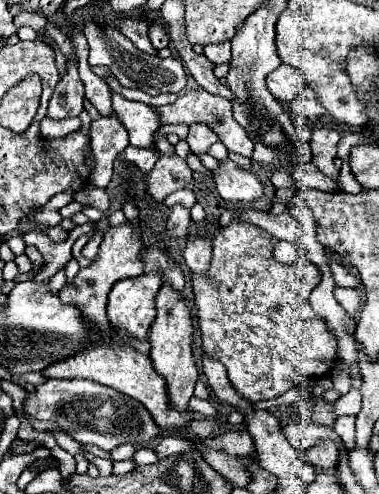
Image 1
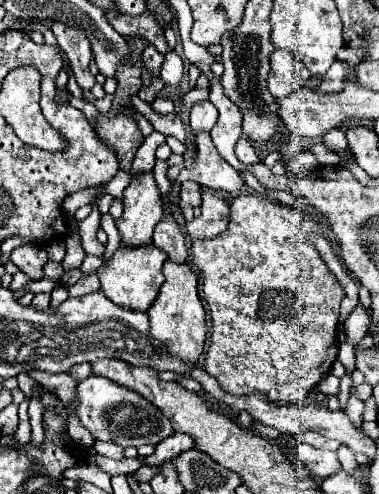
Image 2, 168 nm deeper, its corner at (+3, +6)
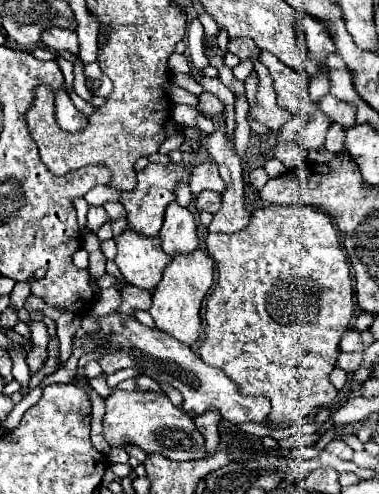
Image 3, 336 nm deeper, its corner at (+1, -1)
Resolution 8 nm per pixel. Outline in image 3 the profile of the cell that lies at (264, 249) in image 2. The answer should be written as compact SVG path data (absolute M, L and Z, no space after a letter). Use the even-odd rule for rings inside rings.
M265 206L265 208L257 208L251 214L249 226L235 232L235 234L207 234L205 238L205 246L207 246L207 254L215 260L217 264L217 286L213 288L207 306L205 306L205 336L199 344L199 354L201 360L207 366L215 366L221 368L239 388L239 392L243 394L253 394L253 396L267 396L271 398L271 414L269 420L273 424L283 424L289 426L291 422L305 418L309 414L315 414L319 408L331 406L337 390L329 380L331 370L335 368L337 356L339 356L339 340L341 334L345 332L345 328L349 326L351 318L353 318L353 308L355 308L355 294L353 294L353 286L351 286L351 278L349 278L349 264L347 264L347 252L341 246L339 234L335 230L335 226L331 224L329 216L323 214L317 208L311 206Z

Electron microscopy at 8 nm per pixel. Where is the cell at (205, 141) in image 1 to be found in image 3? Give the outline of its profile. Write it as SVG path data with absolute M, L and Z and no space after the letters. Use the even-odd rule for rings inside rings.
M203 92L201 96L199 96L199 114L203 114L205 118L213 118L213 116L217 116L219 112L223 112L223 102L219 100L219 98L215 98L213 94L209 94L209 92Z

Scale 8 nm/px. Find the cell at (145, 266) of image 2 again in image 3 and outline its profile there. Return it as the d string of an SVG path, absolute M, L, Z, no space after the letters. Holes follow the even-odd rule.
M125 230L117 240L115 264L123 278L147 292L155 292L171 256L161 250L159 238L145 238L133 230Z

